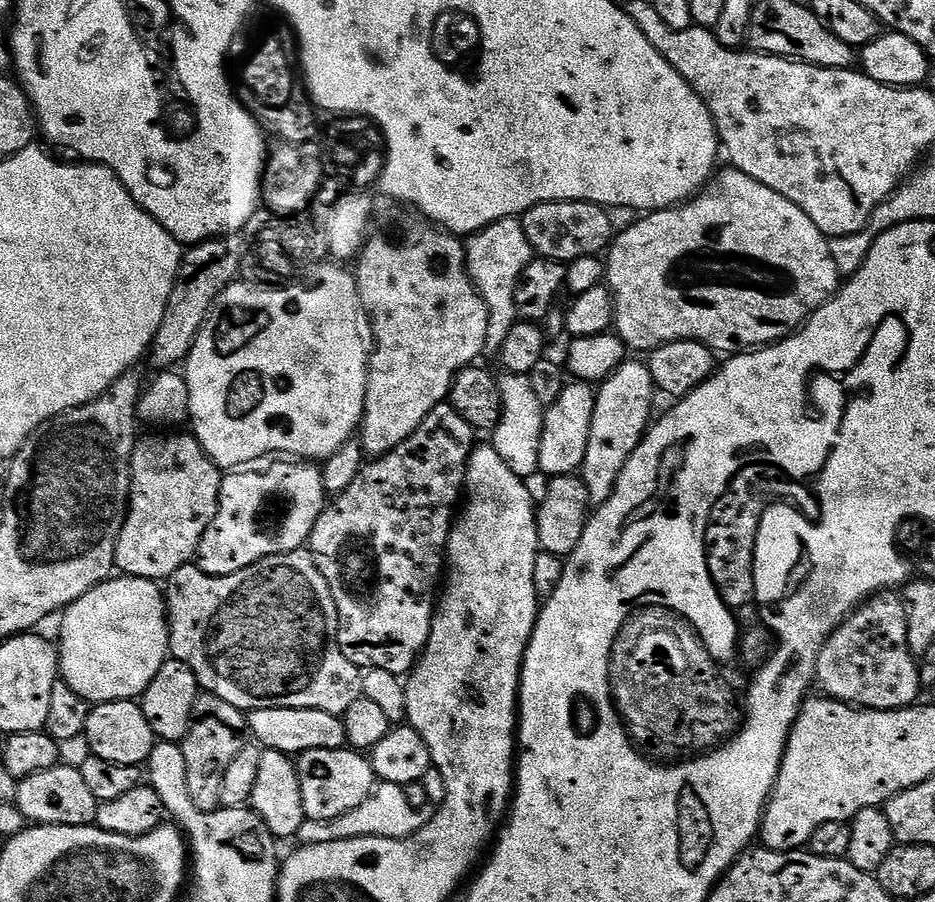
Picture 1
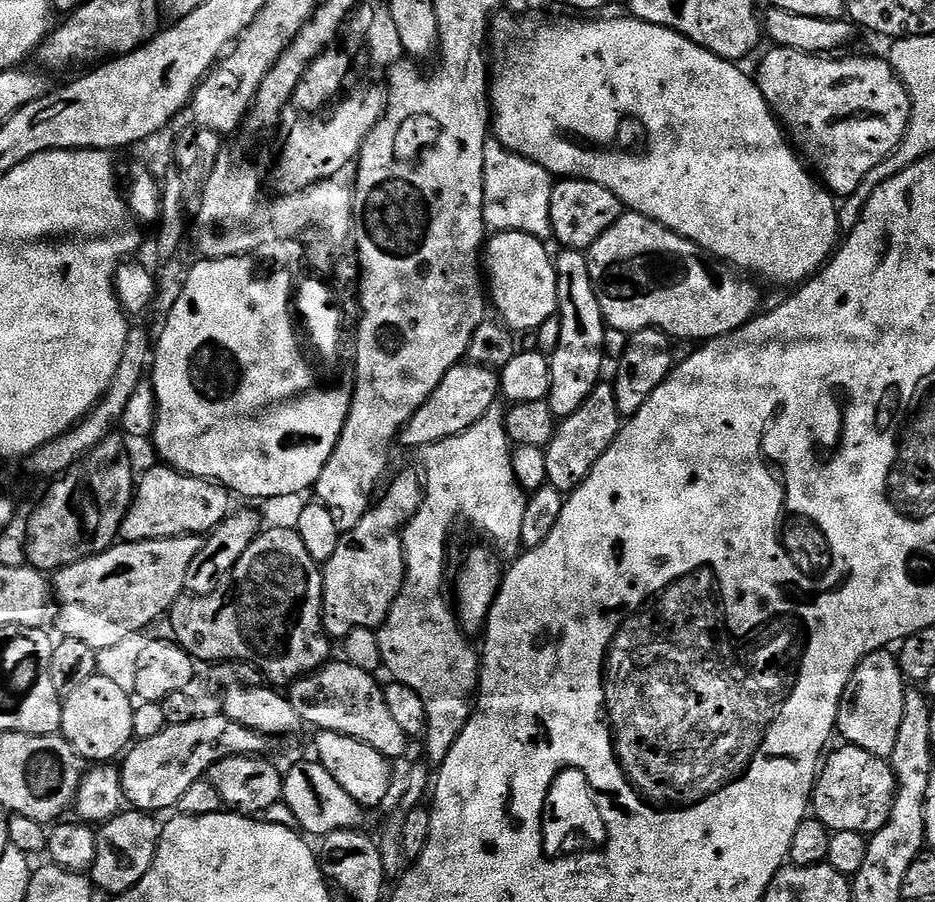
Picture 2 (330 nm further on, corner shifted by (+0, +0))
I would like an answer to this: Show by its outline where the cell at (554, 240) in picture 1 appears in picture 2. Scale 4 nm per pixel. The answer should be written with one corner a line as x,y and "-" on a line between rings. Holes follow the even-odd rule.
564,178
553,183
550,222
552,223
555,243
560,243
559,247
561,249
584,252
592,248
594,242
598,242
598,238
602,238
602,234
606,234
606,230
610,230
610,226
614,226
614,222
618,222
618,218
623,216
625,211
624,203
618,198
618,194
614,194
614,190
606,190
606,186
598,186
598,182
590,182
579,178

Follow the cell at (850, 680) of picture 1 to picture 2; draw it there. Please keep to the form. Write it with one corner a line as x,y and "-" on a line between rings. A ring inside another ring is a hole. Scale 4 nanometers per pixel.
888,650
872,652
856,667
854,674
850,674
850,682
846,682
846,690
840,699
836,719
836,732
844,744
853,744
870,754
885,758
891,757
898,730
902,727
902,702
906,687
906,678
900,669
900,661
890,653

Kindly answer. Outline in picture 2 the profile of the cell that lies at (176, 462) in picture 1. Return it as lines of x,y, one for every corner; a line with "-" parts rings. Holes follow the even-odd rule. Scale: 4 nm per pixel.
159,467
139,477
132,505
120,527
119,539
123,543
175,536
204,536
213,532
233,511
233,497
224,485
188,476
176,468

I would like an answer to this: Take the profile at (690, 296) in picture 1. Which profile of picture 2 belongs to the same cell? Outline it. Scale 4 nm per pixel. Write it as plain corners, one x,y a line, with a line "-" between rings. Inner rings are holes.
631,210
625,211
624,215
618,218
618,222
614,222
614,226
610,226
610,230
606,230
606,234
602,234
602,238
598,238
598,242
594,242
594,246
587,249
586,255
590,266
590,278
594,282
594,290
598,294
598,306
604,315
604,323
607,327
620,330
625,334
641,332
647,328
656,328
659,332
664,332
669,338
675,338
676,340
707,342
717,340
720,336
738,330
761,311
760,292
748,281
751,279
745,278
739,271
729,267
727,263
710,258
707,252
697,248
694,242
682,238
677,232
671,232
669,228
663,228
658,222
640,216

